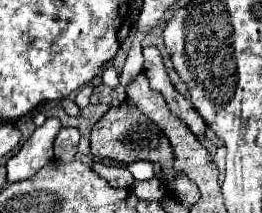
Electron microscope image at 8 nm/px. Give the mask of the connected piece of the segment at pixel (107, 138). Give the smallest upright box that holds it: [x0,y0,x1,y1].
[90,98,174,178]

